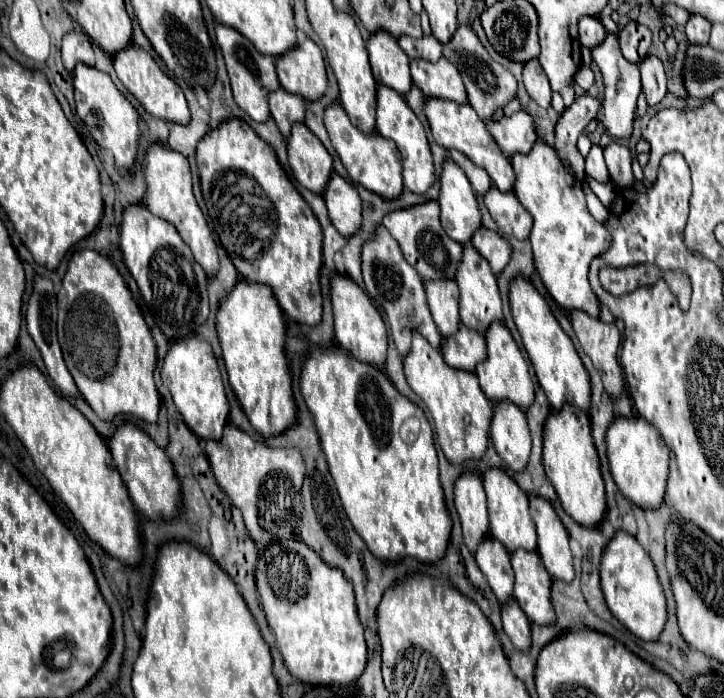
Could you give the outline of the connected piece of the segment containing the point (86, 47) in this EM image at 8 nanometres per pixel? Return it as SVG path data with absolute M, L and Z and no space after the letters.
M76 29L68 35L64 35L62 41L62 61L66 71L72 71L76 63L86 63L86 65L94 65L94 49L90 43L90 37Z

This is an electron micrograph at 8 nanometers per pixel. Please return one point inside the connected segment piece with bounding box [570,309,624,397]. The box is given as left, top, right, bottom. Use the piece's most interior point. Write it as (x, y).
(601, 341)

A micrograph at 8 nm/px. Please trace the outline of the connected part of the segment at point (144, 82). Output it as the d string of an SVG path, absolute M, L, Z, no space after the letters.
M130 43L128 47L124 47L122 51L114 55L114 69L116 69L118 79L124 83L124 87L142 103L142 107L150 115L164 119L164 121L172 121L172 123L188 123L190 111L188 111L182 89L158 67L152 55L148 55L144 49Z

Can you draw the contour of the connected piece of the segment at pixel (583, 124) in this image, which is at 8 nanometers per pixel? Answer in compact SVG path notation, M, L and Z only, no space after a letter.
M590 95L578 97L558 119L554 127L554 149L564 165L564 169L574 175L580 183L584 181L584 157L580 155L576 141L578 137L585 133L588 123L598 117L600 103L598 99Z

